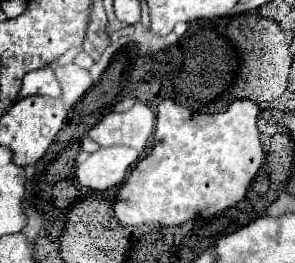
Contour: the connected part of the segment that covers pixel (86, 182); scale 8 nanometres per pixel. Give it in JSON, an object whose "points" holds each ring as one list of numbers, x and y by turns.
{"points":[[102,147,76,167,76,179,84,187,104,191,114,185,120,185,126,177,128,167,136,159,138,151,130,147]]}

